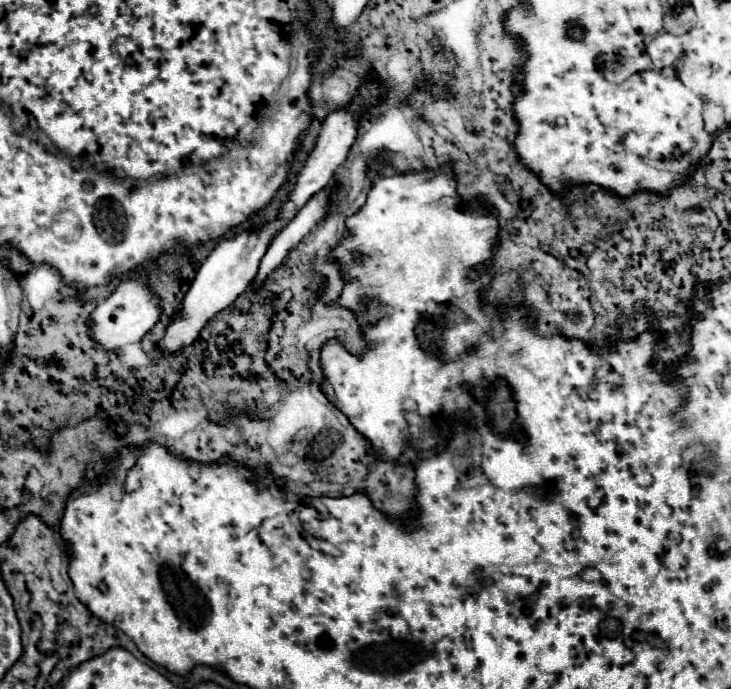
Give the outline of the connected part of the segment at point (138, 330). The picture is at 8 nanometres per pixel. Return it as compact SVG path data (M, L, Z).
M139 278L139 280L123 280L105 302L97 304L87 324L91 328L91 338L103 350L113 352L119 350L121 346L141 342L141 338L157 324L157 320L159 320L159 302L157 298L151 296L147 280Z

